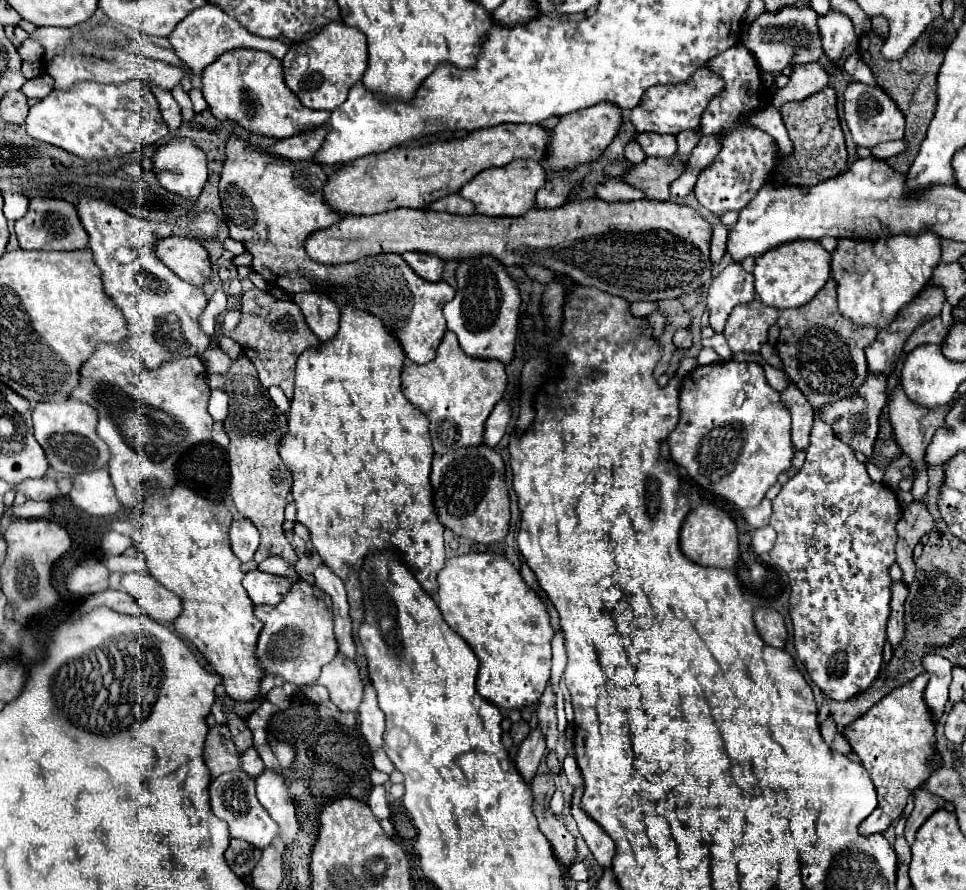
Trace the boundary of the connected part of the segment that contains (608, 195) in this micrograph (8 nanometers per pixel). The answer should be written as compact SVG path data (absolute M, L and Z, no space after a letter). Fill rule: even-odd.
M616 178L604 182L596 190L596 194L602 200L640 200L640 198L644 198L644 194L640 190L636 190L636 188L632 188L632 186L624 184L624 182L620 182Z

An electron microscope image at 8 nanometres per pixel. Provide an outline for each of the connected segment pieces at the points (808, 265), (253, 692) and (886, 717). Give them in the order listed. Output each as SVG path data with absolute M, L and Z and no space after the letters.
M788 242L756 258L754 278L756 294L760 296L760 302L764 302L764 306L772 306L778 310L800 308L810 302L830 278L830 254L818 242Z
M150 482L150 486L146 488L150 494L136 510L136 534L132 536L132 540L144 552L150 576L154 576L162 586L178 594L182 600L182 614L174 620L176 632L186 636L216 668L216 672L224 676L222 684L232 700L254 700L260 694L258 686L264 676L254 654L262 622L254 616L254 604L242 588L244 572L240 568L240 560L230 550L228 528L232 522L232 514L222 502L210 502L184 484L174 484L168 492L154 486L154 482Z
M928 674L916 676L908 686L900 686L900 690L892 690L892 694L884 696L868 714L864 714L864 718L858 718L852 726L844 728L846 740L868 770L878 792L876 810L860 824L862 834L884 832L902 816L910 794L932 774L930 758L936 752L936 722L932 710L924 702L926 684Z

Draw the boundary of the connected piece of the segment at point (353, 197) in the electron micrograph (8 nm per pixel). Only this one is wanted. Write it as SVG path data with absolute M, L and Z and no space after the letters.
M492 126L488 130L470 132L460 140L438 140L418 148L390 148L380 154L368 154L340 166L328 176L324 186L324 202L328 208L368 216L394 208L428 208L438 198L460 192L478 172L492 166L506 166L512 160L526 158L540 162L548 156L550 130L542 126Z

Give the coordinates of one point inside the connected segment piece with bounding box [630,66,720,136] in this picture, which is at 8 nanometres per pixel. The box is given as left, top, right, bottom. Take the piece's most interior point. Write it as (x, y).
(665, 109)

